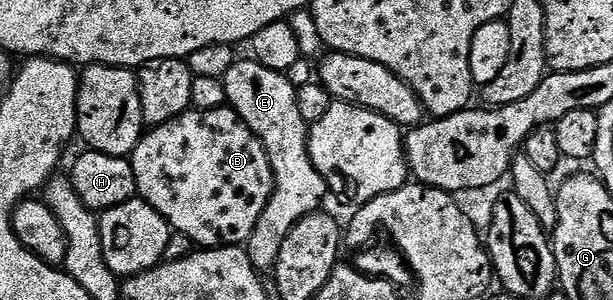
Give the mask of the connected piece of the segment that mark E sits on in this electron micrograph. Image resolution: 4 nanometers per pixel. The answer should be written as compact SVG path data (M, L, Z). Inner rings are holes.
M238 59L224 80L229 108L236 110L242 122L262 140L272 163L274 190L268 199L268 207L264 207L264 215L260 215L260 223L256 223L256 231L252 231L244 246L255 269L270 271L280 259L280 247L284 247L288 231L309 213L319 212L321 205L318 204L328 197L326 181L310 158L308 126L296 107L298 91L288 83L285 73L272 71L253 59Z

